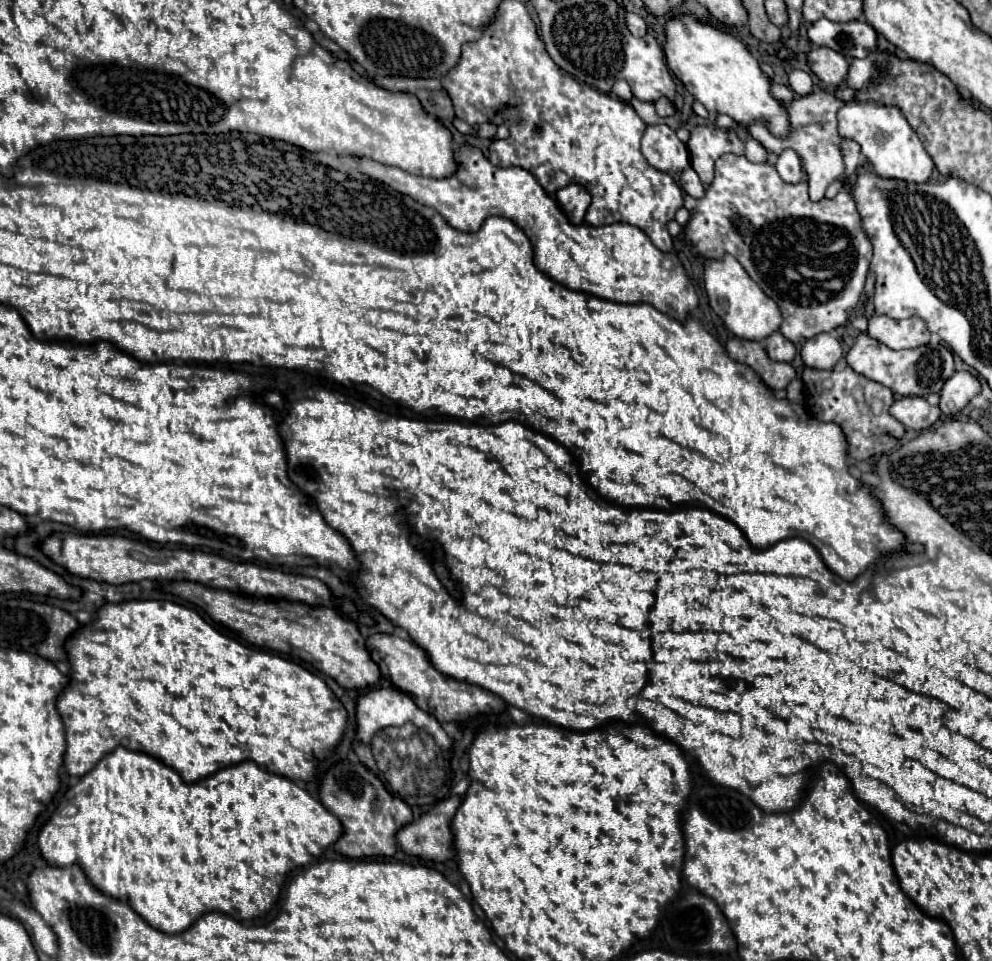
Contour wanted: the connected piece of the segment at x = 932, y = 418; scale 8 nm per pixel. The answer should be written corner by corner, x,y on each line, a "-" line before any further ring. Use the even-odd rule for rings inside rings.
899,397
889,407
889,413
907,429
915,431
929,429
941,417
939,407
929,405
923,397

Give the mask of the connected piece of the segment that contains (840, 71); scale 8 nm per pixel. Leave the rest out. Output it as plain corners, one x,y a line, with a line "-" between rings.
815,47
809,51
809,65
825,85
845,85
849,63
841,53
827,47

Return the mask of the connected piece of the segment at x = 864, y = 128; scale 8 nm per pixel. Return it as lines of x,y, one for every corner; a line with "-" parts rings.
849,103
837,111
837,121
839,135
853,139
861,145
863,157
869,161
877,175
887,179
905,179
913,183
925,183
931,177
935,165
899,107
879,103

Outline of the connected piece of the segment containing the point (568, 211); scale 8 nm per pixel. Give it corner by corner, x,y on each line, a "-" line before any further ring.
567,185
561,191
557,191
555,201
559,203
561,211
567,215
569,223
581,225
585,211
589,207
589,193
581,185

